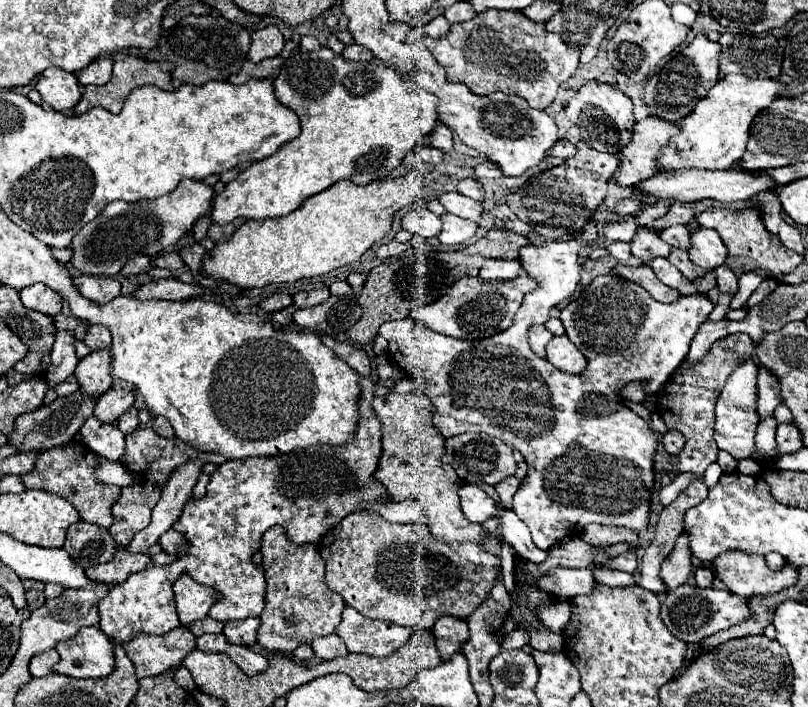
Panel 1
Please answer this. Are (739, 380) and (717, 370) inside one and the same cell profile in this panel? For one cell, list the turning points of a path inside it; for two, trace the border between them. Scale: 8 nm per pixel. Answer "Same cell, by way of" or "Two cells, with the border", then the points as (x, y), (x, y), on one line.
Two cells, with the border (720, 450), (714, 439), (715, 408), (719, 394), (723, 391), (729, 376), (741, 364), (754, 358)

